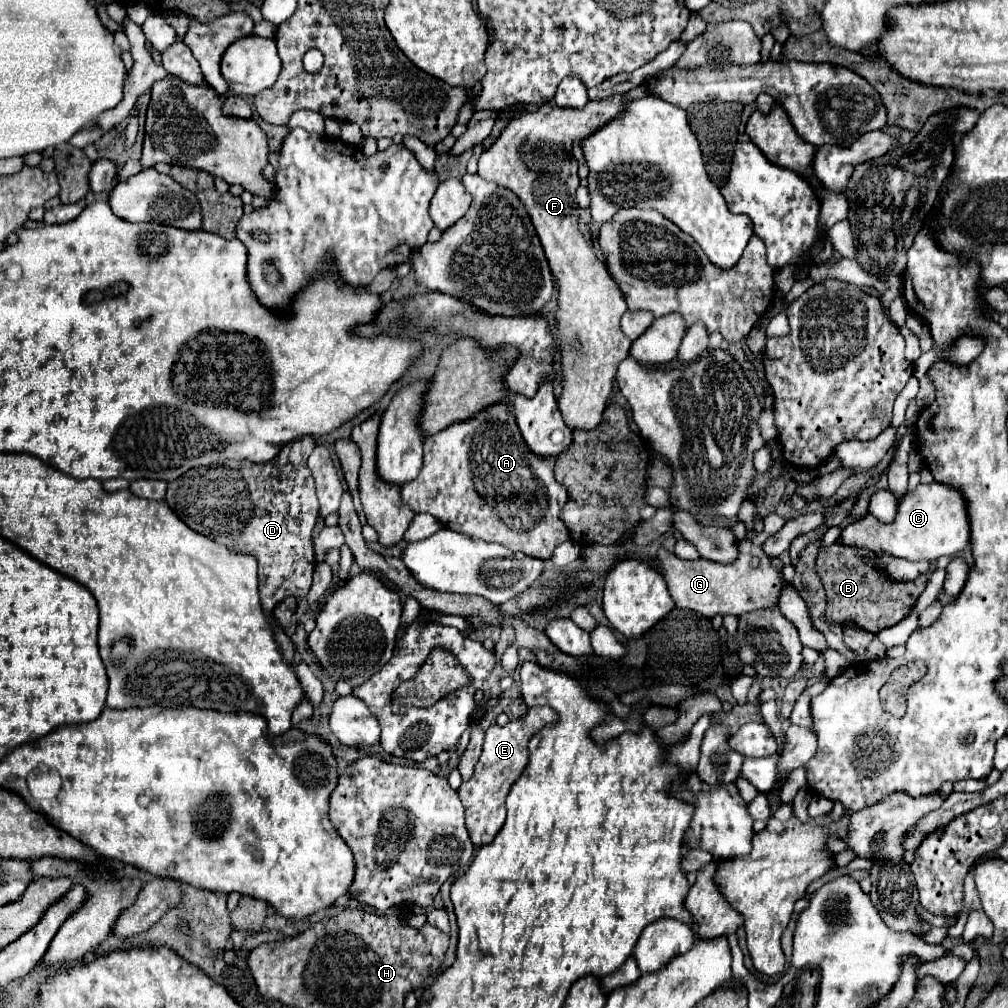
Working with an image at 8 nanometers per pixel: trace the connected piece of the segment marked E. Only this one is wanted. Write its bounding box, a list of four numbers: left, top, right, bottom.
[458,708,554,846]

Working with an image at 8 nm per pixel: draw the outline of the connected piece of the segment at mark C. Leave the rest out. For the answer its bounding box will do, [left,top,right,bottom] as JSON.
[840,482,970,560]

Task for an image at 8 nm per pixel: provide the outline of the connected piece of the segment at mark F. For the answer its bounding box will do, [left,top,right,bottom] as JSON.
[478,84,648,430]

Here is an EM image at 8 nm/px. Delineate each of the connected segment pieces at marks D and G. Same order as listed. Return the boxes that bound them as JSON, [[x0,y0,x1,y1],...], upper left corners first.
[[166,436,318,618],[656,514,786,618]]

